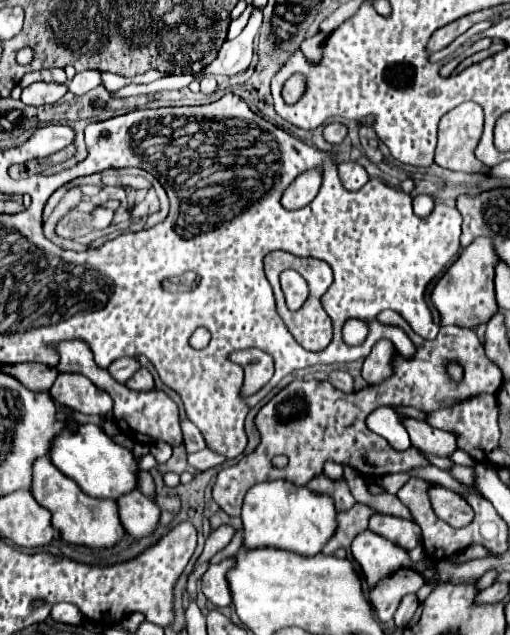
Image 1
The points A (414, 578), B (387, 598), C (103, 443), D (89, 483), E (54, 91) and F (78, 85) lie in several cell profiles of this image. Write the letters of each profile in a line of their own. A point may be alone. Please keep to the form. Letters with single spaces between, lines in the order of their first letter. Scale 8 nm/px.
A B
C D
E
F

